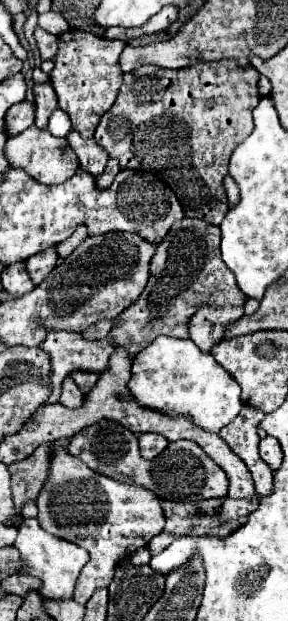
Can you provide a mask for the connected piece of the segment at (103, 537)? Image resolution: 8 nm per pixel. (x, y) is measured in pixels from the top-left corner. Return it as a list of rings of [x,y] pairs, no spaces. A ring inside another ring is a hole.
[[[54,442],[48,480],[36,498],[40,526],[68,542],[74,542],[88,550],[90,566],[106,574],[80,574],[74,600],[86,604],[98,588],[106,588],[112,582],[114,570],[122,560],[128,560],[138,548],[146,546],[164,528],[164,512],[160,498],[136,484],[120,484],[108,476],[92,472],[82,460],[62,450],[60,442]]]

